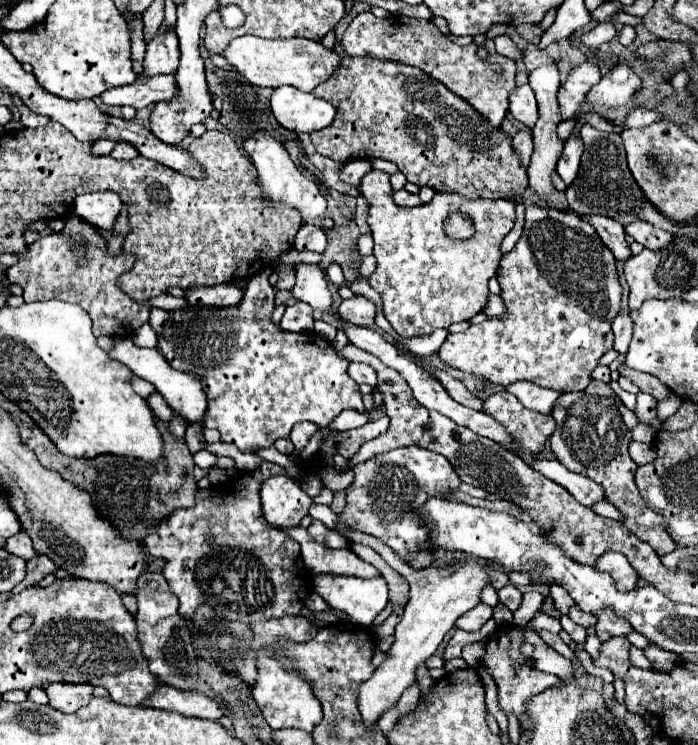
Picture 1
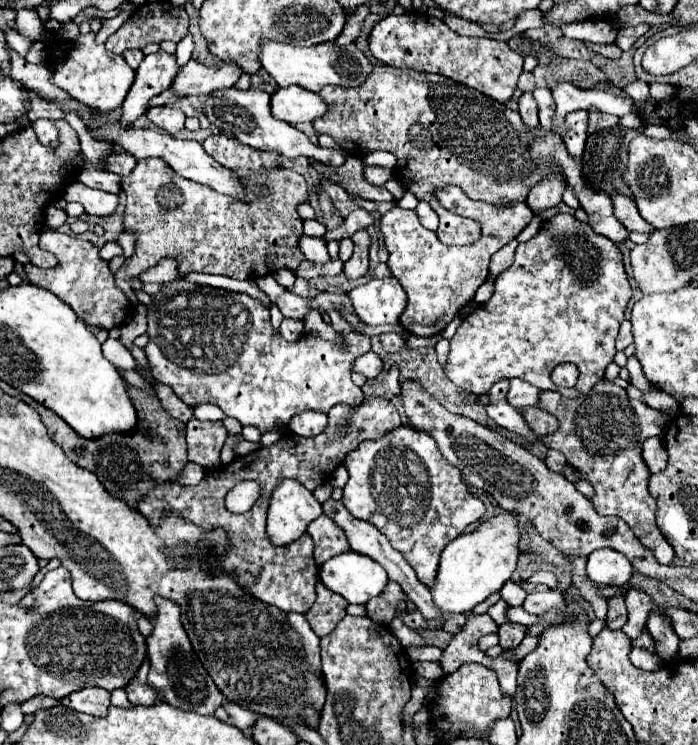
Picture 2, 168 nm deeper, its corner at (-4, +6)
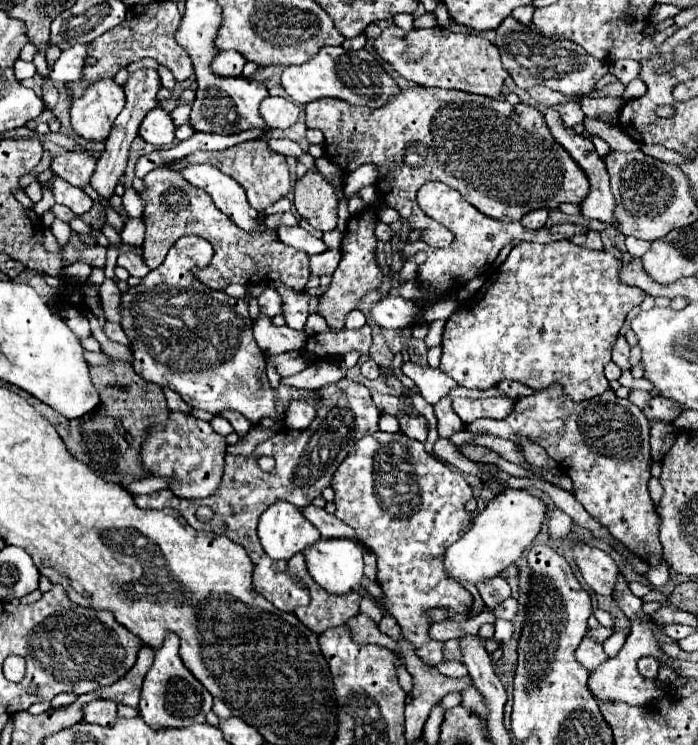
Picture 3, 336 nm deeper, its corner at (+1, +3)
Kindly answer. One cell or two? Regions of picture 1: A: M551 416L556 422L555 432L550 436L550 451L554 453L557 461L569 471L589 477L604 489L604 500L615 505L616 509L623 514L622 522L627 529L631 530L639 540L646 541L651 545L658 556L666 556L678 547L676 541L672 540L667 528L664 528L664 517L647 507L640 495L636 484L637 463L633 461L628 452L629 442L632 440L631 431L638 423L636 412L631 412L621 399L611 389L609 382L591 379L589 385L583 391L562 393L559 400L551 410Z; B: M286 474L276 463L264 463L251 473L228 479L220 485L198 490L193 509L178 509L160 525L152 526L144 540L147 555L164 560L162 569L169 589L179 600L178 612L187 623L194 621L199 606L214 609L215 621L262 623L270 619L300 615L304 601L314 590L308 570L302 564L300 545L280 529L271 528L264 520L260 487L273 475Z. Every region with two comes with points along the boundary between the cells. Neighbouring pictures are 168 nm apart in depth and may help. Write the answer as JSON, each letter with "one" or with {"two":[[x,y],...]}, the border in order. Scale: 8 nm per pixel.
{"A":"one","B":"one"}

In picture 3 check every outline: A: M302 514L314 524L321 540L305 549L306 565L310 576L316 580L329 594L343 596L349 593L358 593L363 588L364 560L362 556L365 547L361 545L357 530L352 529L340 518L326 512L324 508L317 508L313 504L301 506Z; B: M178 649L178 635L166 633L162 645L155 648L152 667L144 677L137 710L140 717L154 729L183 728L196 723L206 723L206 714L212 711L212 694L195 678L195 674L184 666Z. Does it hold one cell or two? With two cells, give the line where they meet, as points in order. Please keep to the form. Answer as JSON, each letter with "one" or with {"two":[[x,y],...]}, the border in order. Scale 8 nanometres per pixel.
{"A":{"two":[[321,539],[347,538],[359,543]]},"B":"one"}

